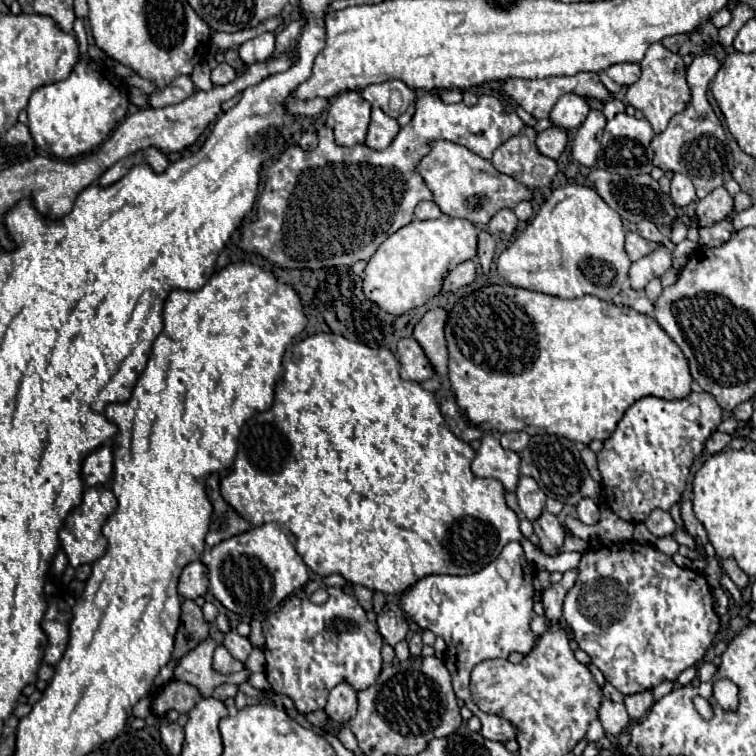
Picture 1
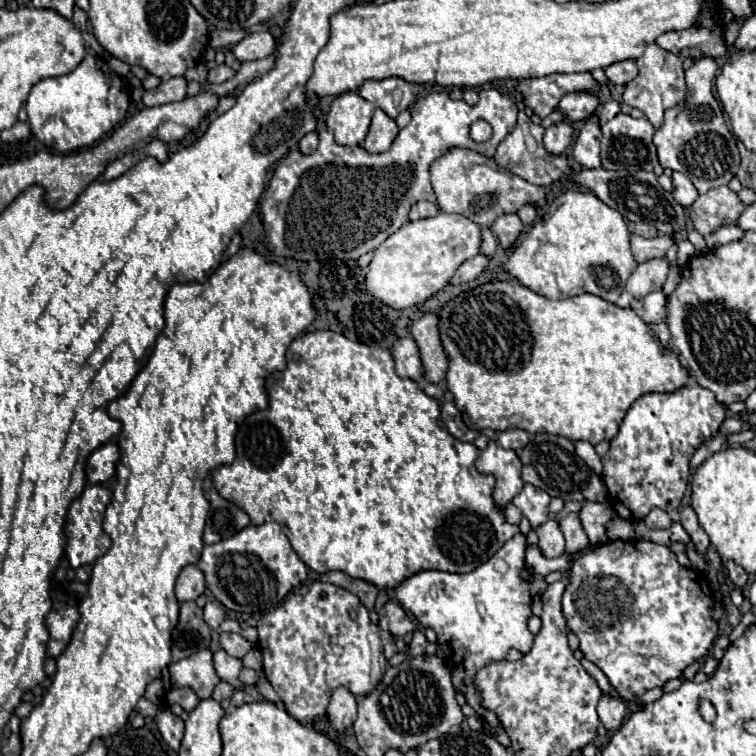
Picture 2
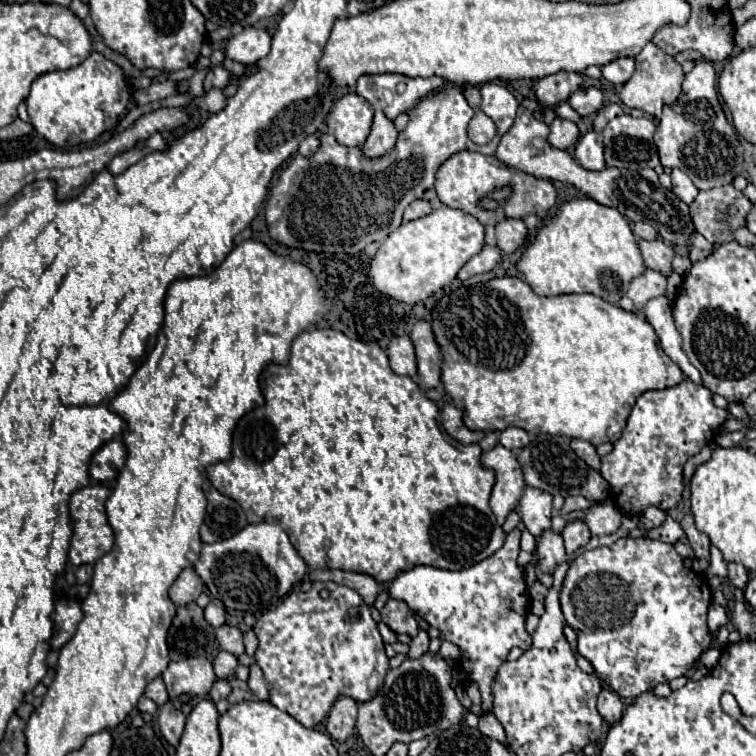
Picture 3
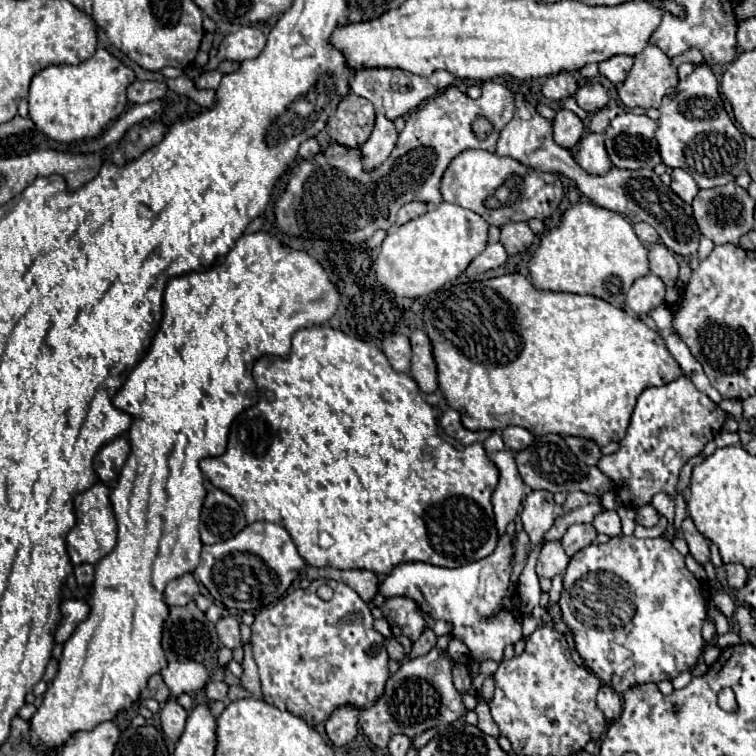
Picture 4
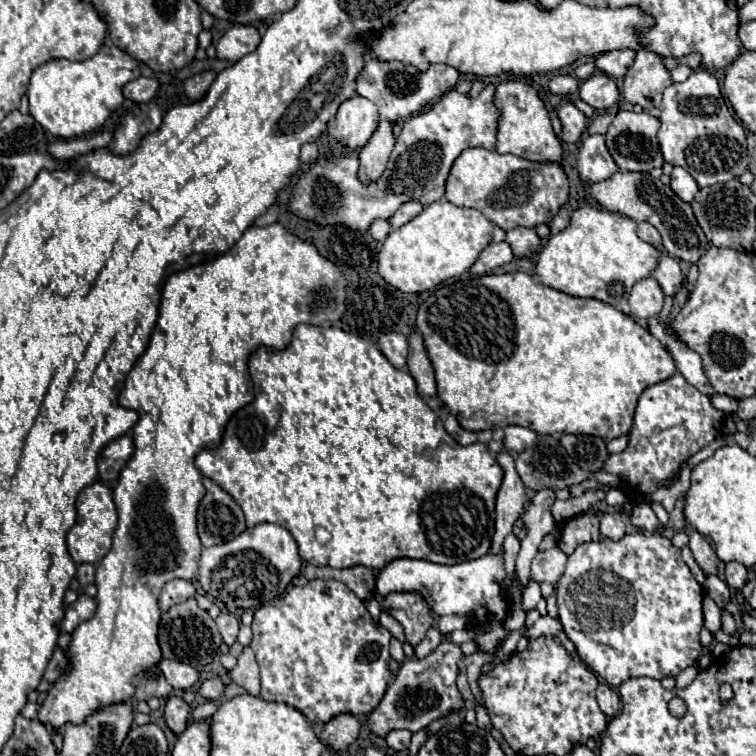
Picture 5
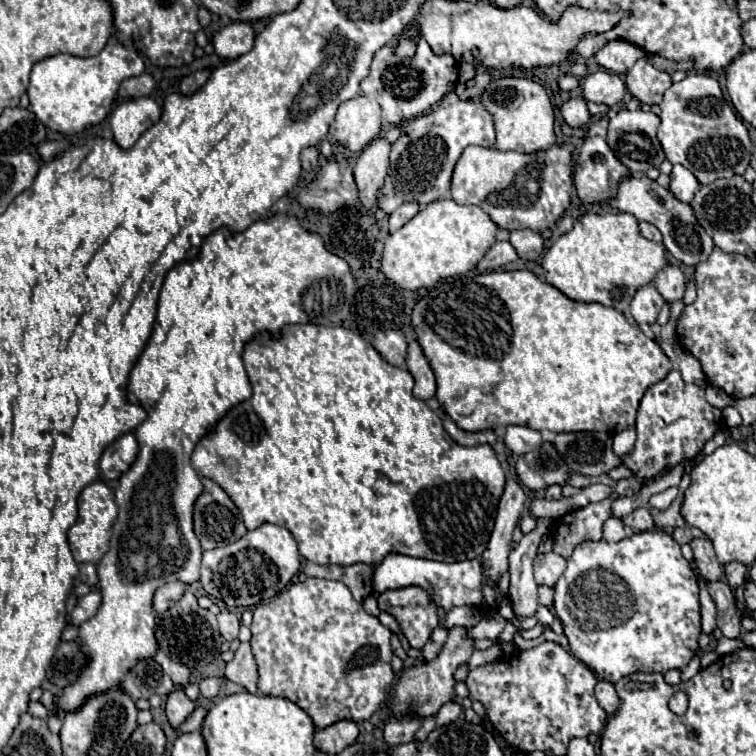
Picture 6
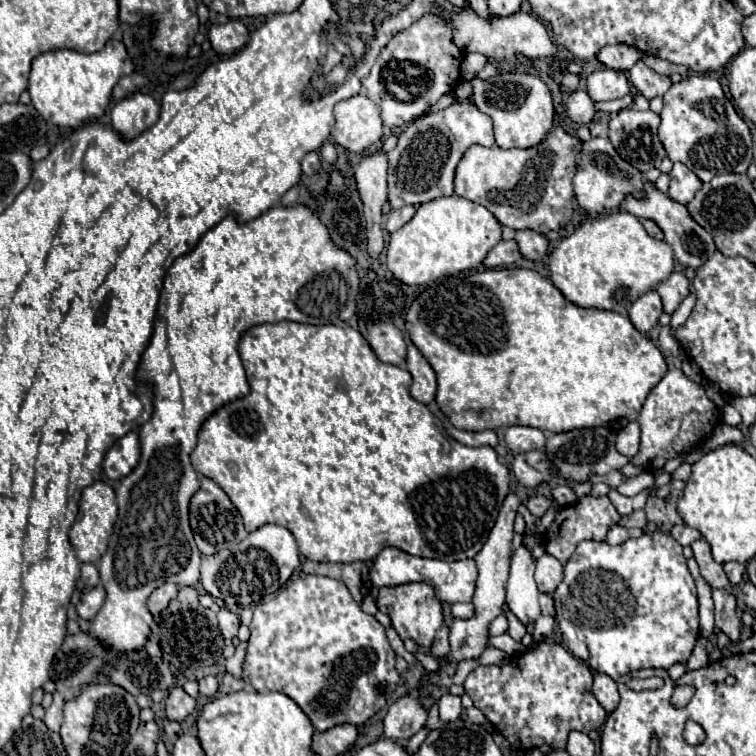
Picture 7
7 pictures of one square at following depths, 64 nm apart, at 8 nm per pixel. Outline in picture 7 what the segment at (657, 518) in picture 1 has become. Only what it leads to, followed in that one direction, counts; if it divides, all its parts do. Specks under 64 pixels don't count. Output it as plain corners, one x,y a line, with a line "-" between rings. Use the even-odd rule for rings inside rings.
636,510
636,512
632,512
630,516
622,516
618,524
624,526
624,528
628,528
628,526
630,526
630,528
646,528
646,526
648,526
646,512
644,512
644,510

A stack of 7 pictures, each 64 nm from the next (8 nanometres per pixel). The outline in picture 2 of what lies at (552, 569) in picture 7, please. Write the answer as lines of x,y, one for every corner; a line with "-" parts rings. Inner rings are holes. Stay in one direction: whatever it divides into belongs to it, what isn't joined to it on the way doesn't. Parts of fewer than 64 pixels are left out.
548,516
548,520
536,528
536,534
540,538
538,548
546,558
556,558
564,554
564,536
554,516

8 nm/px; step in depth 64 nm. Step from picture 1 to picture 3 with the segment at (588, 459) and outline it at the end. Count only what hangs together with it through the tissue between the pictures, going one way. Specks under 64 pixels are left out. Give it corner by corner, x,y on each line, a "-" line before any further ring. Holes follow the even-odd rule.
572,440
570,444
572,444
572,450
574,450
588,466
592,466
594,470
600,470
600,456
596,454
596,448
594,448
590,442
586,442
586,440

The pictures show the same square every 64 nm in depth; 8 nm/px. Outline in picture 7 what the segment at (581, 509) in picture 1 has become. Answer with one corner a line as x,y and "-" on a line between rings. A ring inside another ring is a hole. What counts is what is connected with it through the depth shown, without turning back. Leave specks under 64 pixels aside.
614,524
614,526
610,526
610,530
608,530
606,542
608,542
608,544
612,544
612,546
616,546
616,544
622,544
622,542
626,542
628,538
630,538
628,530
626,530
624,526
620,526
620,524

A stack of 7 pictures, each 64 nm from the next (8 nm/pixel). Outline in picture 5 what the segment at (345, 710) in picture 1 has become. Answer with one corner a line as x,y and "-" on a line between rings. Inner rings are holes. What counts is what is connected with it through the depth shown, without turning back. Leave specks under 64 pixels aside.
338,714
324,724
324,730
320,732
320,740
324,740
326,746
330,746
332,750
344,750
358,738
358,730
360,730
358,716

